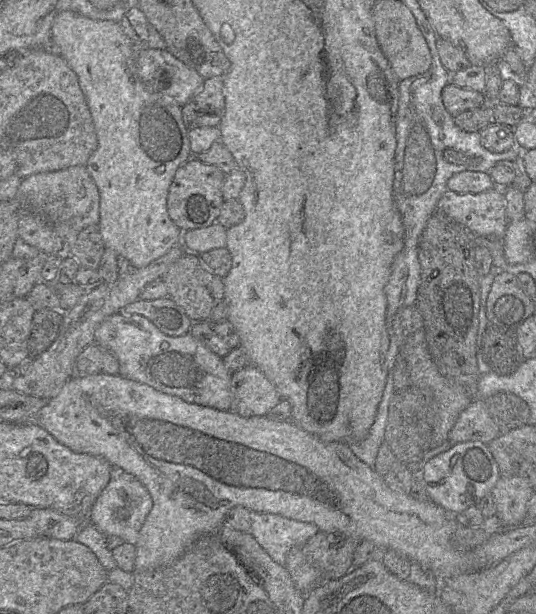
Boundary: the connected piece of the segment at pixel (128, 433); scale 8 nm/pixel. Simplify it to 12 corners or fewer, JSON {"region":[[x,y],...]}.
{"region":[[70,378],[35,423],[135,476],[135,570],[235,506],[474,573],[456,515],[345,442]]}

